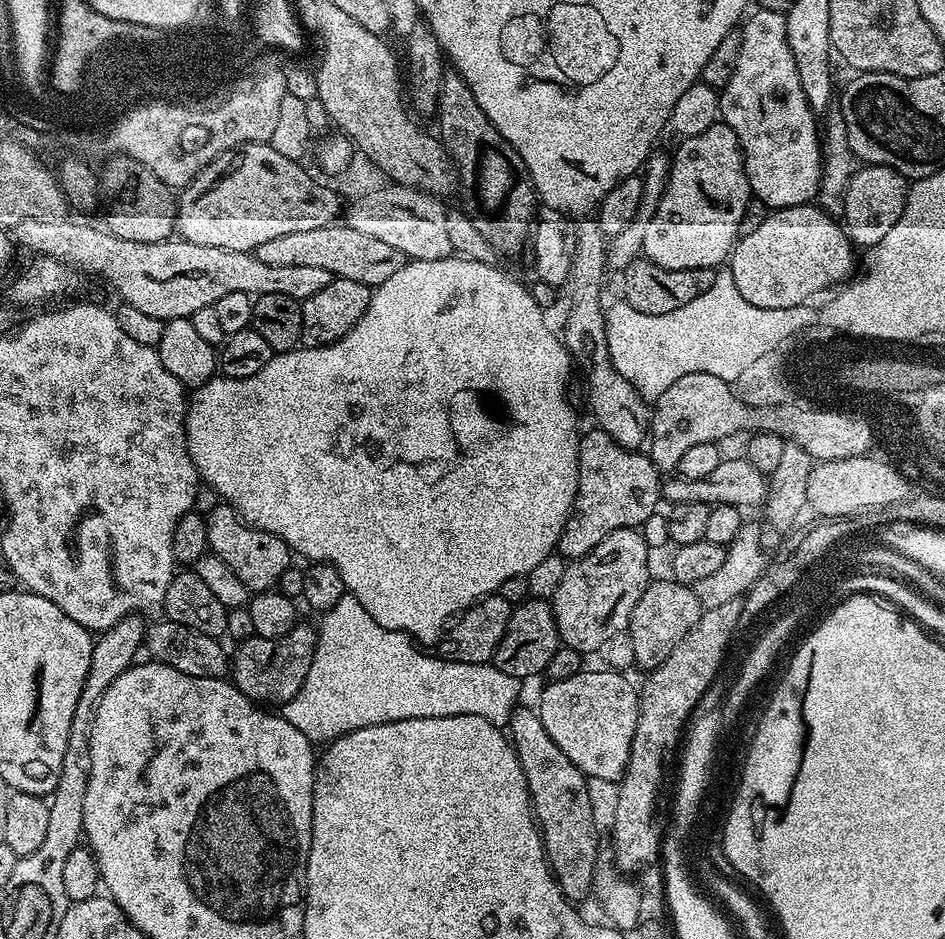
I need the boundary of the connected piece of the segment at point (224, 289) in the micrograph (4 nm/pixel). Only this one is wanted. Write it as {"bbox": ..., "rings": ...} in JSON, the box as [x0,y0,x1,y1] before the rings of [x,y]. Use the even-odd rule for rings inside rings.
{"bbox":[10,218,334,321],"rings":[[[72,218],[50,221],[22,220],[10,228],[10,235],[17,245],[29,248],[32,254],[49,256],[79,274],[88,273],[101,276],[112,283],[112,288],[121,297],[123,303],[134,306],[134,310],[143,310],[150,318],[162,321],[187,320],[198,310],[211,308],[226,294],[246,294],[253,298],[266,294],[286,294],[286,298],[304,301],[314,298],[324,287],[330,286],[334,277],[330,270],[321,270],[315,266],[266,266],[258,262],[252,252],[224,250],[213,246],[200,246],[195,242],[173,238],[162,242],[126,242],[103,227],[92,224],[75,224]]]}

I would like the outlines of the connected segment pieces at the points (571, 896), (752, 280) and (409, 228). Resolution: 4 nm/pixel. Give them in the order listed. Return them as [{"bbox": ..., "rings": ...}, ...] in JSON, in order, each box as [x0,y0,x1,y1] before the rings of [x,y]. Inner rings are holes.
[{"bbox":[506,707,596,902],"rings":[[[517,707],[506,725],[506,735],[516,750],[516,760],[526,778],[528,798],[532,805],[540,835],[544,841],[544,854],[556,878],[558,891],[565,901],[579,902],[594,888],[596,864],[596,816],[592,813],[589,781],[584,773],[558,750],[558,742],[546,734],[540,713],[535,707]]]},{"bbox":[730,202,858,308],"rings":[[[809,202],[769,211],[766,222],[758,230],[737,239],[730,257],[730,270],[734,274],[734,286],[738,286],[746,302],[763,308],[785,308],[811,301],[811,296],[831,284],[843,285],[853,275],[852,267],[858,264],[858,256],[852,252],[856,253],[845,229],[823,208]]]},{"bbox":[343,182,453,260],"rings":[[[388,182],[384,189],[353,199],[343,213],[343,223],[402,250],[408,260],[437,260],[453,255],[452,228],[439,199],[430,192]]]}]

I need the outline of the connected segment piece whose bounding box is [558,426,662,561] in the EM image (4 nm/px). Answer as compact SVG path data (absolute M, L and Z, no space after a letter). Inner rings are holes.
M599 426L581 435L576 502L560 535L559 555L575 561L594 550L607 535L623 528L639 529L651 518L656 503L662 500L662 473L654 466L651 455L642 453L618 446Z

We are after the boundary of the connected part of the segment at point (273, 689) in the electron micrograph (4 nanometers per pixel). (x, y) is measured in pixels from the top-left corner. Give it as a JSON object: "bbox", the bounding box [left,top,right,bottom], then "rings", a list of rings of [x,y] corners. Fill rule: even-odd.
{"bbox":[230,622,317,706],"rings":[[[304,622],[297,623],[296,627],[290,629],[282,638],[277,638],[266,643],[263,636],[249,636],[235,645],[236,649],[230,652],[230,680],[235,684],[236,689],[248,697],[249,700],[260,706],[283,706],[287,700],[294,698],[298,690],[306,682],[306,674],[310,674],[310,666],[316,649],[317,629],[312,628]]]}

